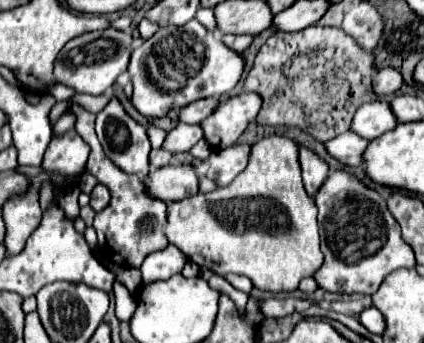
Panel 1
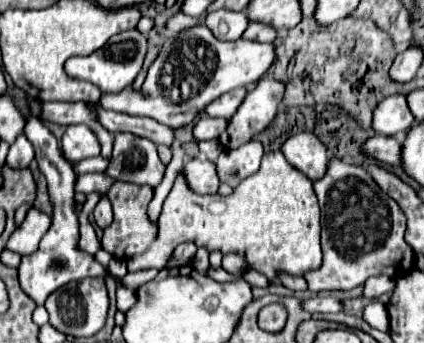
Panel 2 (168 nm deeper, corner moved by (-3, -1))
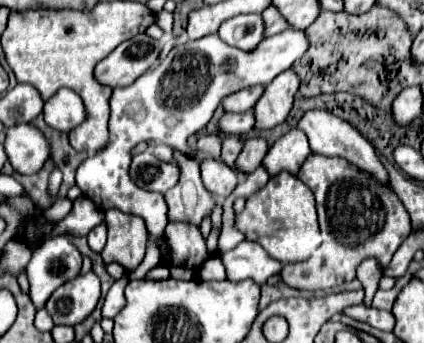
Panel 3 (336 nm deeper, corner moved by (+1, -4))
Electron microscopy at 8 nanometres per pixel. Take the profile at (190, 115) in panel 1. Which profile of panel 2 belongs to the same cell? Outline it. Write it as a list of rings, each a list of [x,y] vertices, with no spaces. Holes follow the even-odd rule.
[[[239,87],[239,89],[233,89],[225,95],[221,95],[217,101],[213,101],[207,109],[205,109],[205,115],[209,117],[225,117],[225,119],[231,119],[235,115],[235,111],[239,109],[239,105],[243,103],[247,95],[247,89],[245,87]]]

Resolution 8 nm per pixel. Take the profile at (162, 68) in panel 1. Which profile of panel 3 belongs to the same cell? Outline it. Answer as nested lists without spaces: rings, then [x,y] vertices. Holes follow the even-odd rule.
[[[293,28],[265,38],[257,48],[253,48],[253,52],[241,52],[241,48],[223,44],[217,34],[175,44],[157,68],[139,76],[139,80],[131,86],[113,90],[109,100],[111,142],[97,154],[89,156],[77,168],[77,186],[101,210],[117,208],[121,212],[141,216],[147,224],[149,234],[153,238],[165,240],[163,232],[167,226],[167,206],[163,194],[145,192],[131,182],[129,150],[145,140],[161,140],[167,146],[191,152],[187,148],[187,138],[199,132],[211,120],[213,112],[227,94],[257,84],[269,84],[277,74],[289,70],[291,64],[305,54],[307,46],[309,42],[305,38],[305,32]]]

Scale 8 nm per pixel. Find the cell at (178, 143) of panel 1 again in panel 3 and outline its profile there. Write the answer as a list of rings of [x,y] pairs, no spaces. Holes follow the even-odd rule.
[[[253,110],[243,114],[225,114],[219,120],[219,132],[221,134],[247,134],[253,128]]]

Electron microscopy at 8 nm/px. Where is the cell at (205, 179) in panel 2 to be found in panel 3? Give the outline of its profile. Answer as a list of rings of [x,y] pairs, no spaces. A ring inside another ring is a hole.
[[[205,158],[201,160],[201,180],[215,198],[225,200],[237,184],[237,174],[227,164]]]

